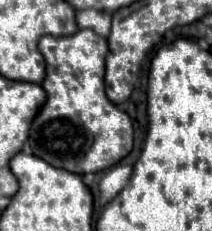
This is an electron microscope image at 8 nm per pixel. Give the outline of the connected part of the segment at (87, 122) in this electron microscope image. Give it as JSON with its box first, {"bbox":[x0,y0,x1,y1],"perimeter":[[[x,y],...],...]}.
{"bbox":[28,29,132,175],"perimeter":[[[80,29],[68,37],[44,35],[38,49],[46,59],[46,77],[42,81],[46,103],[30,129],[28,145],[32,153],[52,167],[78,175],[114,167],[132,151],[132,121],[104,93],[106,39],[92,29]]]}

